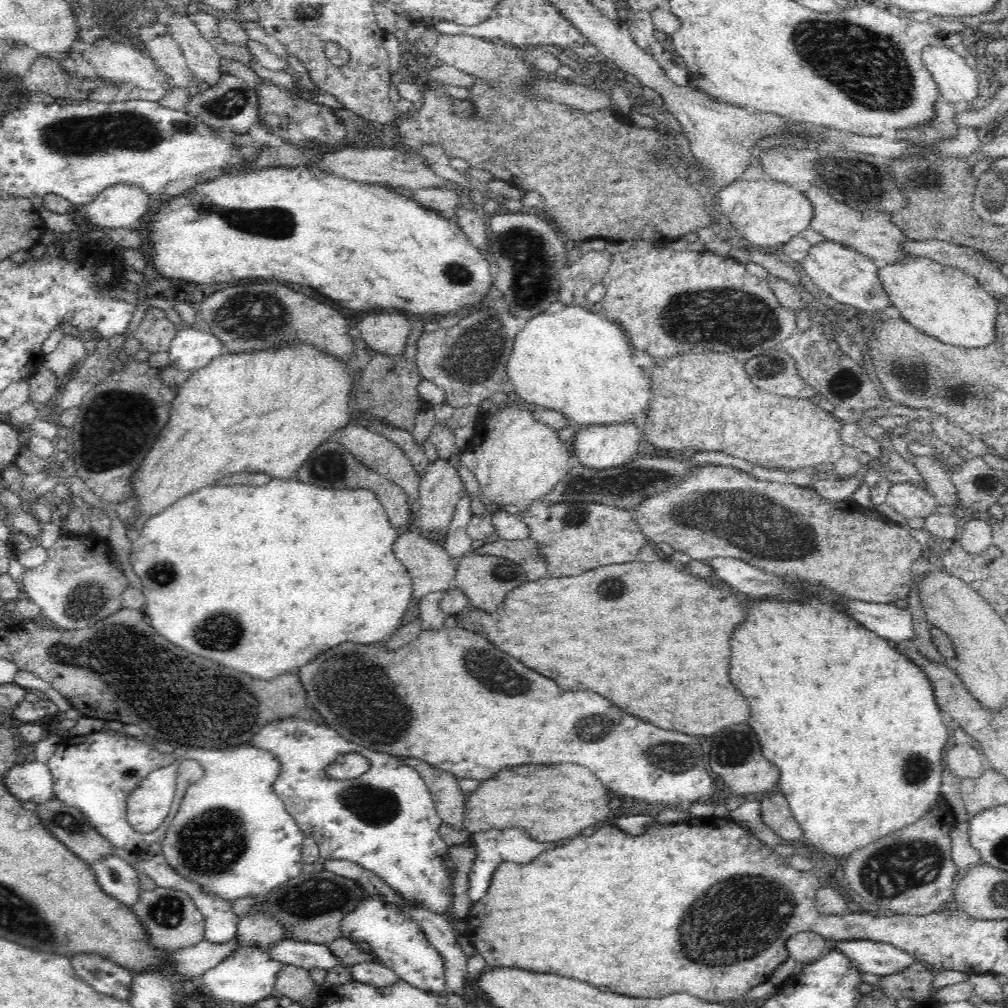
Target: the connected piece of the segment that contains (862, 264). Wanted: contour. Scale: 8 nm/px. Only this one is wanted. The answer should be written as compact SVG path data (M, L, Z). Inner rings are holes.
M825 240L814 245L808 256L800 263L813 283L825 297L829 296L832 299L835 306L847 306L849 309L863 311L864 314L874 314L893 305L878 274L881 265L858 249Z

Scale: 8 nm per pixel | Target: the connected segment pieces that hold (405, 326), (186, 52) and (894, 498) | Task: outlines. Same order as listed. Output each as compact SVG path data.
M382 312L370 314L358 322L361 338L368 345L370 353L398 356L406 347L412 330L408 314Z
M172 14L172 19L167 24L167 32L180 45L185 61L191 70L191 74L200 82L201 86L215 85L221 77L220 56L214 49L215 43L202 36L196 23L187 14Z
M904 482L893 484L888 493L886 504L890 504L894 509L906 518L926 518L933 514L937 500L932 493L928 492L926 484Z

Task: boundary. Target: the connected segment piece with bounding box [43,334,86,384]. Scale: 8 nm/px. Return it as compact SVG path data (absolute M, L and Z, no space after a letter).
M64 334L57 348L45 356L43 366L54 374L59 383L65 383L75 373L74 364L86 354L85 340L86 338Z

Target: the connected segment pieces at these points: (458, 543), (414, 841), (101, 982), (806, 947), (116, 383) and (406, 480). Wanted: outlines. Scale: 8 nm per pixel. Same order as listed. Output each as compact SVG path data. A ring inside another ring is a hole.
M468 494L460 498L445 530L447 535L444 547L452 557L456 558L456 561L459 556L472 551L473 540L468 535L468 526L473 515L470 502L471 497Z
M276 718L262 726L250 740L250 746L271 752L279 764L277 775L272 783L287 812L296 820L304 837L314 839L319 846L320 860L348 860L358 864L364 871L389 884L406 900L416 899L426 908L445 913L451 902L451 872L442 863L447 858L448 844L440 838L443 821L438 815L431 792L417 770L408 766L400 756L370 752L358 744L344 740L338 732L324 724L304 718ZM358 752L367 758L369 767L358 776L340 779L330 777L328 768L339 756Z
M74 954L70 958L70 962L72 962L74 972L86 984L90 984L92 988L98 988L98 992L106 992L106 994L116 996L118 999L128 1000L132 973L124 965L118 963L118 961L110 960L108 957L102 958L100 954Z
M802 931L789 938L786 951L794 960L809 964L823 956L826 941L827 939L817 932Z
M127 360L119 371L112 371L88 392L79 406L79 413L73 426L69 429L74 436L74 452L76 460L73 464L77 475L90 487L90 490L100 496L101 502L122 502L134 495L132 476L138 473L154 446L162 430L168 425L172 404L179 394L181 386L166 386L160 382L161 368L154 368L148 362Z
M350 424L344 428L340 428L342 432L342 445L344 445L357 460L360 460L365 466L372 469L373 472L384 475L394 484L401 486L407 492L409 502L416 502L419 498L419 486L421 483L420 474L410 461L410 457L406 455L404 449L398 443L388 439L384 435L367 429L366 427Z

